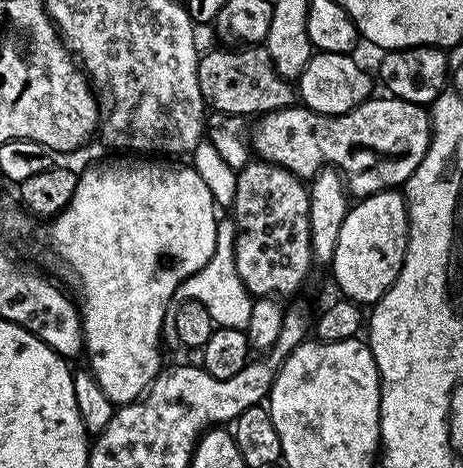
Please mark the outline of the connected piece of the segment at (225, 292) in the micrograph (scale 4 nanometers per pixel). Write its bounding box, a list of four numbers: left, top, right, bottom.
[174,218,254,331]

